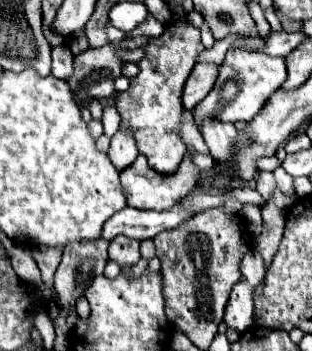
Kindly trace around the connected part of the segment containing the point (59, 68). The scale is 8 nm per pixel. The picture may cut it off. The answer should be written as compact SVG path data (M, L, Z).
M53 46L51 50L51 58L53 58L53 64L51 64L51 76L55 78L69 78L71 72L73 72L73 54L67 46Z

